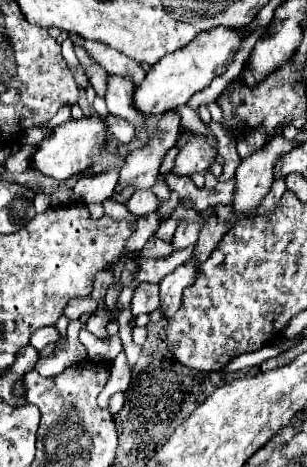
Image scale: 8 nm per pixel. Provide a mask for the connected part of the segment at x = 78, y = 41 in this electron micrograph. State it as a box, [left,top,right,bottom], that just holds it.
[73,36,107,96]

